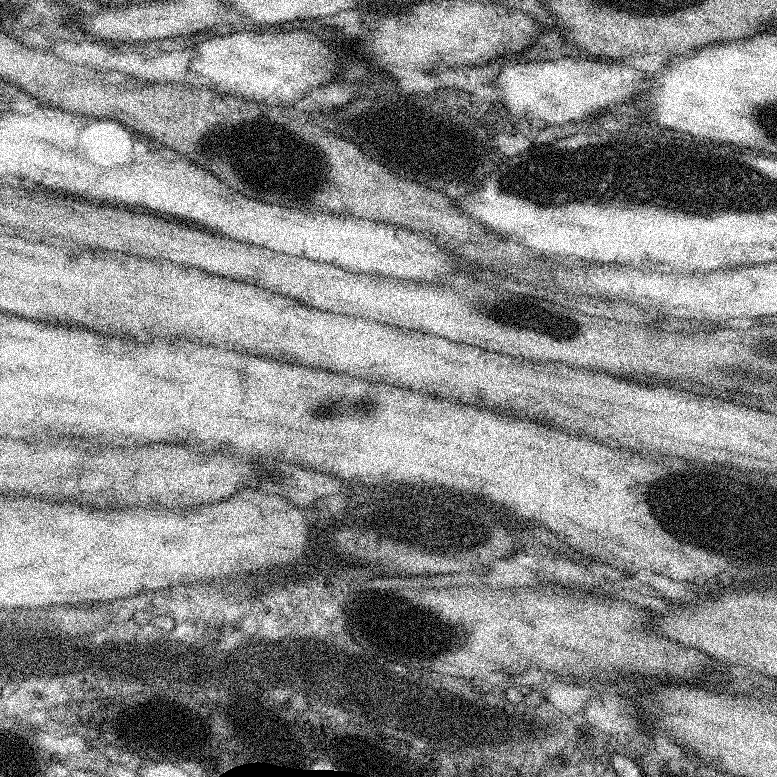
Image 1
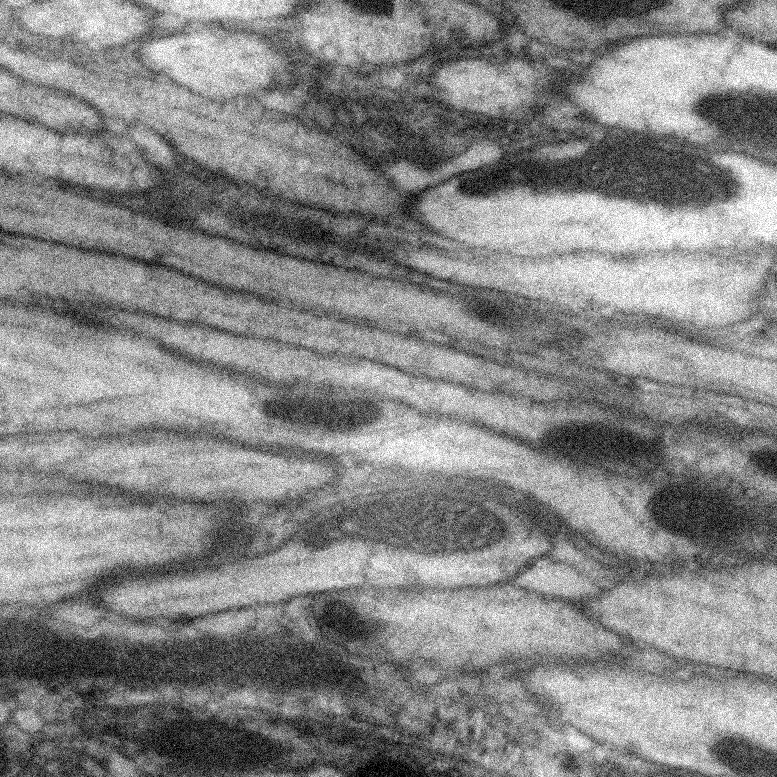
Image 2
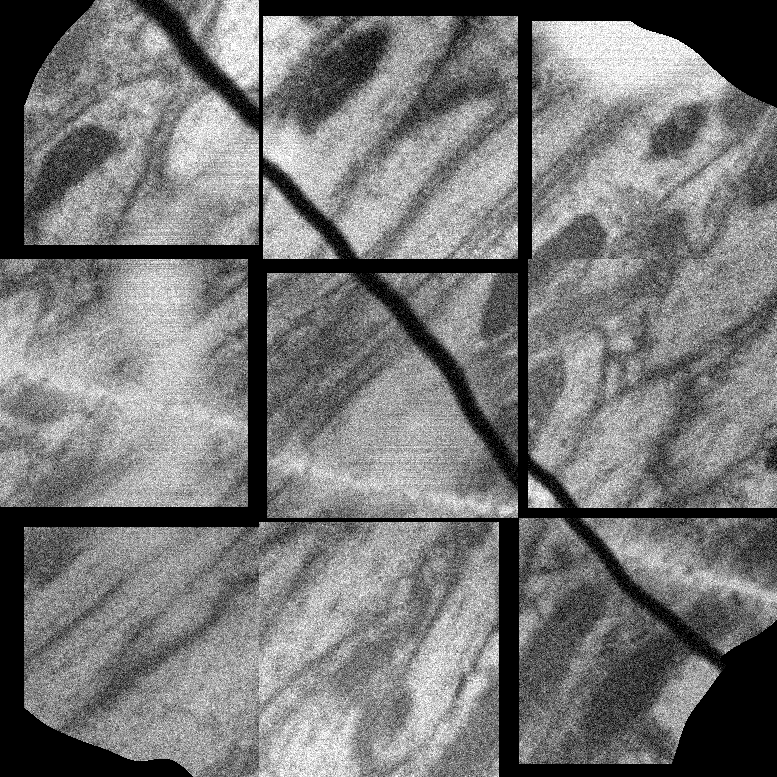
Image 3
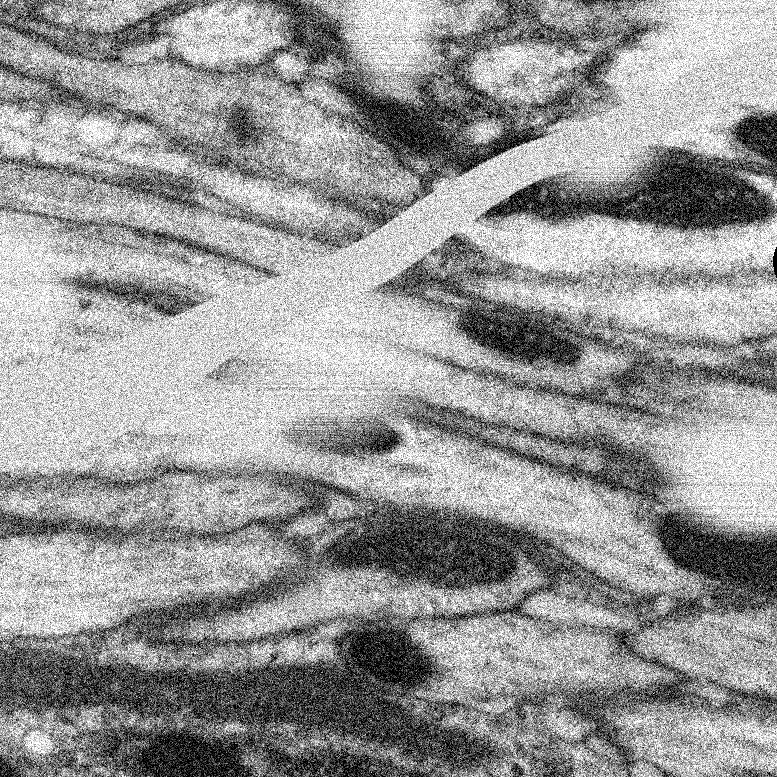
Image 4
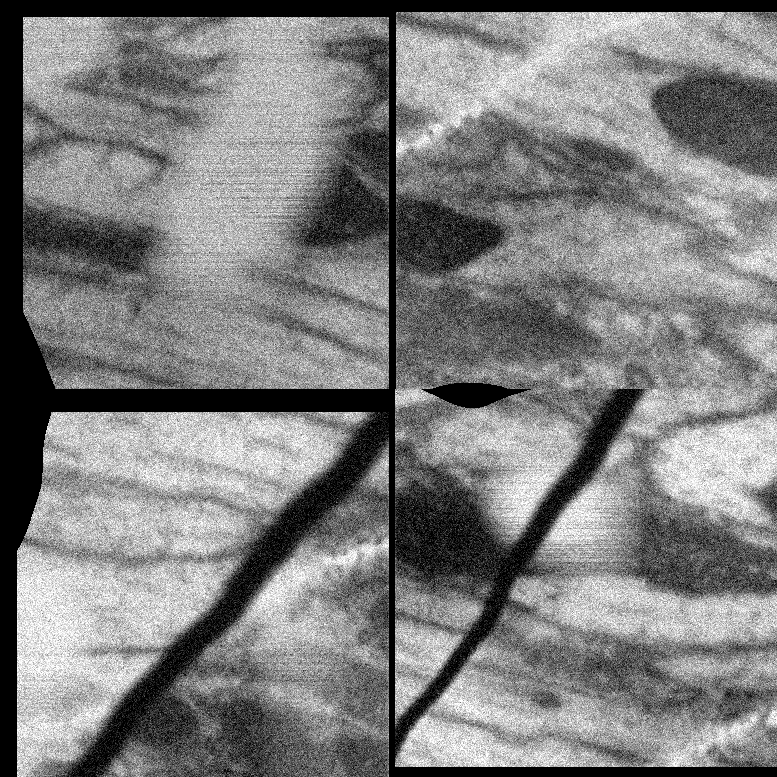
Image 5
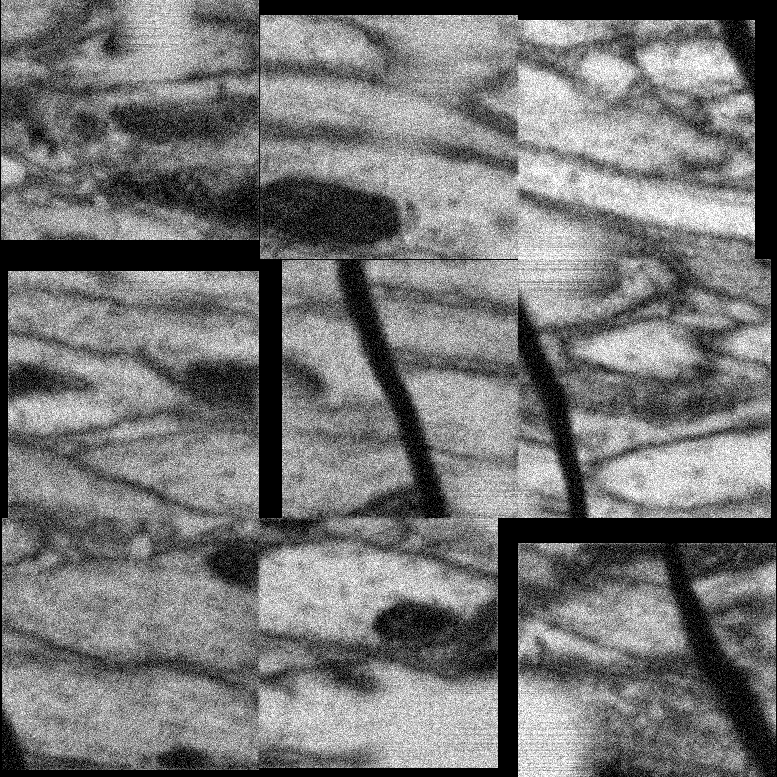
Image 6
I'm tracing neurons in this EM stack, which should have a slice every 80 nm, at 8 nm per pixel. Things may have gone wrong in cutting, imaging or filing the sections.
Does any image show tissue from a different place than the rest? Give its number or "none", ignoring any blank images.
none

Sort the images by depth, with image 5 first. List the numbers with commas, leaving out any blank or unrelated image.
5, 1, 4, 2, 3, 6

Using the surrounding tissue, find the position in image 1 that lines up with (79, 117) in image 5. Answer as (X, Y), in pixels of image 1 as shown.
(59, 90)

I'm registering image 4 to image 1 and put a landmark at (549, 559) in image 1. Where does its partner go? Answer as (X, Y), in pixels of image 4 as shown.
(563, 590)

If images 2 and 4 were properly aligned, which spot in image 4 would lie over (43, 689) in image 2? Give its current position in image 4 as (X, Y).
(54, 714)

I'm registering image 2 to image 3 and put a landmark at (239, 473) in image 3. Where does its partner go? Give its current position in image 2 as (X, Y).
(212, 317)

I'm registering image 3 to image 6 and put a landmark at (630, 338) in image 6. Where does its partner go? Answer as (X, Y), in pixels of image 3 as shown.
(163, 164)

